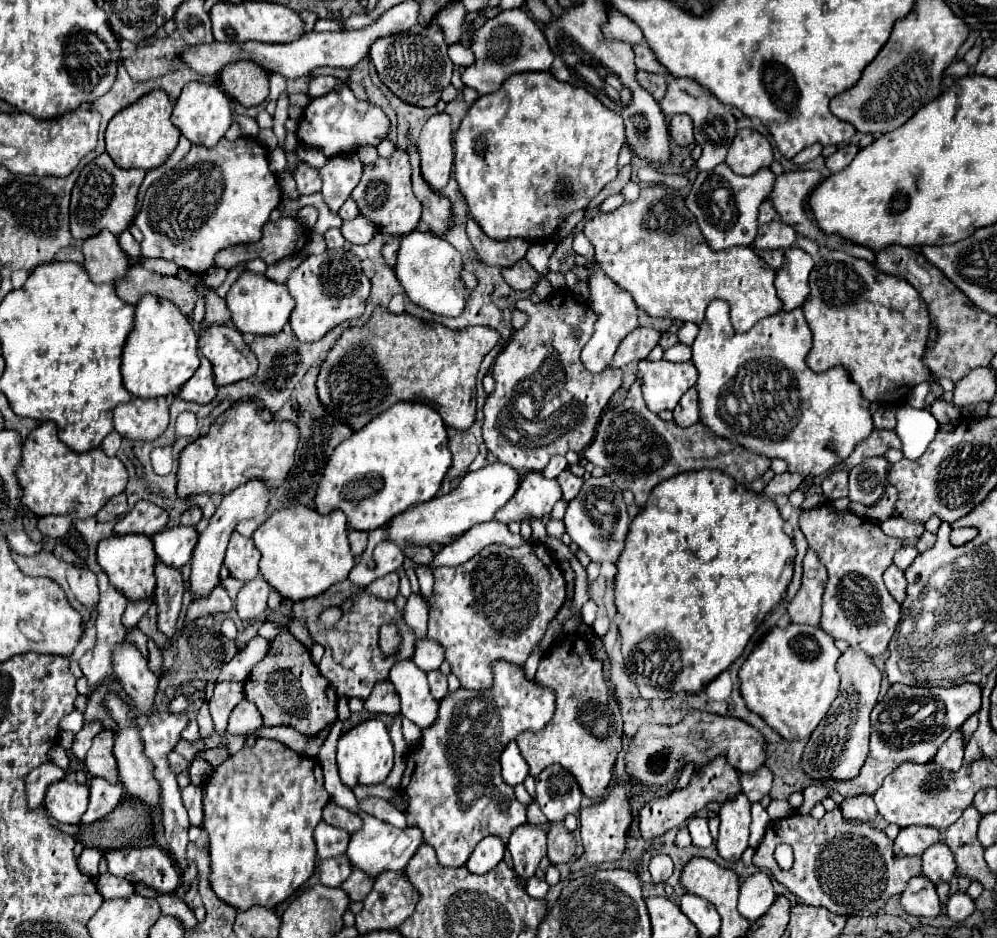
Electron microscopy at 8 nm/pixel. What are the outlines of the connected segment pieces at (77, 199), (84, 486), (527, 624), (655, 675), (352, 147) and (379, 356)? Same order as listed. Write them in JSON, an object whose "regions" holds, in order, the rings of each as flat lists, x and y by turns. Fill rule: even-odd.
{"regions":[[[107,154,97,156,89,162,73,188,71,194,71,234,77,242,83,242,91,236,97,236,101,230,109,230,111,234,119,236,135,218,135,204,139,186,143,184,145,172,143,170,121,170,113,164]],[[39,424,25,440,21,450,21,464,17,466,17,480,23,488,23,506,37,516,71,516,71,518,91,518,101,506,121,494,127,486,127,470,123,462,113,456,105,456,101,448,75,454,57,436,57,424]],[[491,544,491,546,483,548,479,554,475,554,469,562,465,562,465,564,461,564,457,568,435,568,433,574,435,574,433,596,427,600,427,608,429,608,429,632,427,632,427,636,435,638,437,642,443,644,445,660,451,664,451,672,459,678,461,688,469,688,469,690,487,690,487,688,493,686,493,662,497,662,497,660,505,660,505,662,513,662,517,666,525,666,531,652,539,646,549,622,555,618,555,614,559,612,559,608,565,602,565,578,563,578,563,572,557,566,557,562,553,566,553,558,549,556,549,552,545,550,543,544,523,544,523,546,517,546,517,548]],[[701,470,701,472,685,472,677,474,653,488,645,508,633,518,629,534,625,538,625,548,617,560,617,576,615,576,615,608,619,612,619,634,621,634,621,652,625,658,625,668,631,680,635,682,643,700,663,700,663,692,701,692,711,680,715,680,723,670,727,670,745,650,751,640,755,628,763,622,763,618,777,606,793,578,793,558,795,546,793,540,783,532,783,518,775,506,775,502,765,500,761,494,747,490,737,484,731,476,725,476,719,470]],[[341,86,321,98,311,100,301,116,297,138,307,146,319,148,325,156,331,158,337,154,353,154,361,146,377,146,387,138,389,128,391,120,379,106,371,104,369,100,355,98,349,86]],[[375,308,365,326,347,328,337,344,329,350,317,376,317,396,323,408,341,424,361,430,375,416,397,402,421,402,437,410,445,422,455,430,467,430,475,422,475,376,485,354,497,344,497,332,491,328,465,328,461,332,445,330,441,324,427,324,409,314,393,314]]]}

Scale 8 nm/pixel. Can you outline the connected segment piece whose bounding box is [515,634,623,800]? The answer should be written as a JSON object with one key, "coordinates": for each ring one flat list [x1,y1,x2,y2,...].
{"coordinates":[[567,634,553,644,551,652,539,662,535,674,537,686,551,688,557,696,553,718,541,732,521,732,515,740,521,748,521,756,529,764,529,774,537,776,551,764,561,764,569,770,581,792,589,800,599,800,613,776,617,754,621,752,623,720,613,696,609,696,607,682,603,678,603,666,589,652,589,644,579,634]]}

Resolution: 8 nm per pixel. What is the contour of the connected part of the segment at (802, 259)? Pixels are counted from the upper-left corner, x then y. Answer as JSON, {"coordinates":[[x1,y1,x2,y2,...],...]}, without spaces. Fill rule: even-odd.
{"coordinates":[[799,246,785,250,785,264,783,268,779,268,775,278,777,296,783,302,781,312,791,312,805,302,809,294,807,280,811,270,813,270,813,258,807,252,803,252]]}

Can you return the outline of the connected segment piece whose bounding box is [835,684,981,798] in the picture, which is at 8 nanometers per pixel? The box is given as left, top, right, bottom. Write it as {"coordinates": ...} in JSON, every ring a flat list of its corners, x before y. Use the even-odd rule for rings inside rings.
{"coordinates":[[895,684,885,698,875,704,871,712,871,752,861,768,861,776,849,784,835,784,843,798,859,794,873,796,899,764,931,762,939,746,977,710,981,708,981,690,977,684,963,684,961,688,907,688]]}

